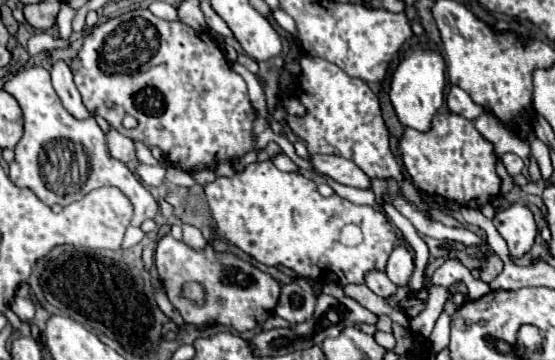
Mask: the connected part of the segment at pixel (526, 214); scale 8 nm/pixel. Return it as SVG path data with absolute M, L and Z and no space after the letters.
M510 203L496 211L494 225L498 233L506 239L510 255L522 257L538 235L538 227L534 215L526 203Z

